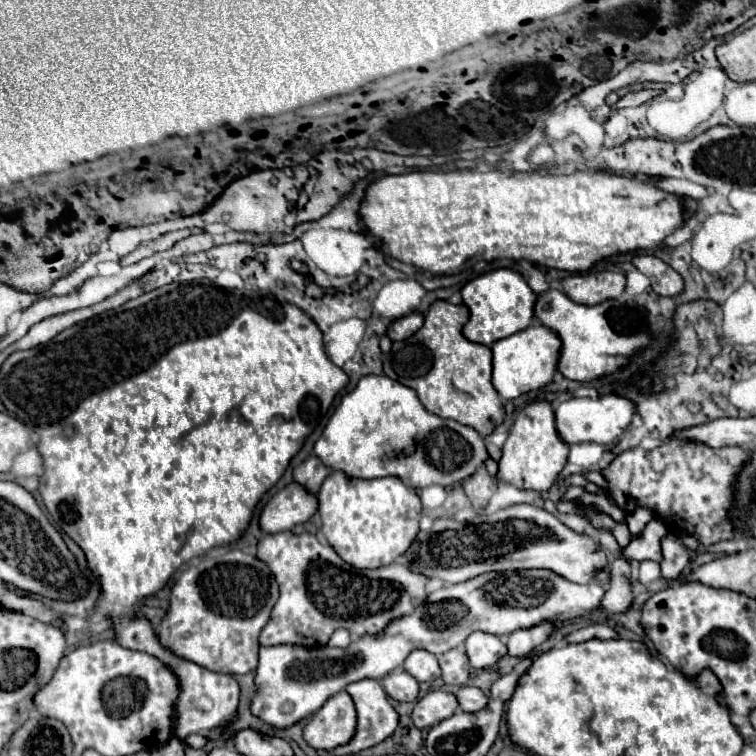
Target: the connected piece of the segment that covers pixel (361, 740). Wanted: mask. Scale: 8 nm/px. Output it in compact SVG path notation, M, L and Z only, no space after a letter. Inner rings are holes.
M361 679L355 683L349 683L345 691L353 697L355 707L357 707L357 733L355 737L343 745L337 747L337 755L349 755L355 751L369 749L387 737L397 729L399 715L391 707L383 687L375 679Z

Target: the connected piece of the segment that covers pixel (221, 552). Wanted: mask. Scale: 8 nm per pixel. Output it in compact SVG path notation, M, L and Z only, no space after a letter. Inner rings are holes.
M217 549L209 559L187 567L175 579L169 595L169 609L161 621L161 631L157 633L159 643L173 655L193 661L209 671L231 675L255 671L259 649L257 637L269 621L269 611L273 609L273 603L277 603L277 595L279 587L273 579L273 573L255 555L247 555L239 549Z

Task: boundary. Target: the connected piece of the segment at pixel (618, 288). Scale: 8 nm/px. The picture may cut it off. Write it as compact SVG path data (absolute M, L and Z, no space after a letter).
M589 271L589 273L569 275L561 281L561 285L563 285L563 293L569 299L573 299L575 303L597 305L597 303L603 303L607 299L617 299L625 291L625 275L619 271Z

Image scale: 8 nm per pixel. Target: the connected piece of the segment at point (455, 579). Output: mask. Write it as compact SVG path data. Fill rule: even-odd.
M513 505L507 509L499 509L491 515L475 515L473 521L459 523L455 519L435 519L433 527L429 531L419 531L407 553L403 555L403 561L407 567L415 573L421 573L425 577L437 577L445 583L461 583L471 577L477 577L487 571L517 571L517 569L549 569L557 575L565 577L567 581L575 583L591 583L595 581L593 575L607 567L607 555L601 549L599 543L595 543L587 535L579 535L571 531L567 525L563 525L555 515L547 513L541 507L535 505Z

